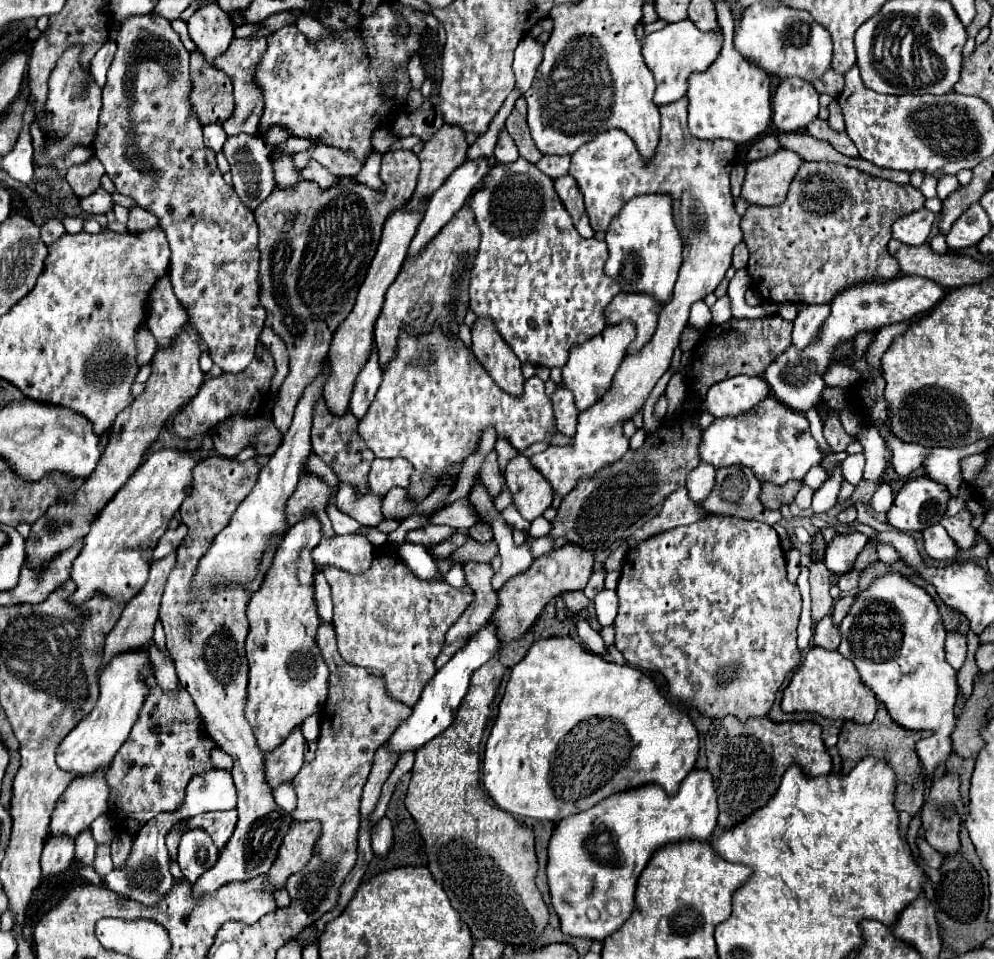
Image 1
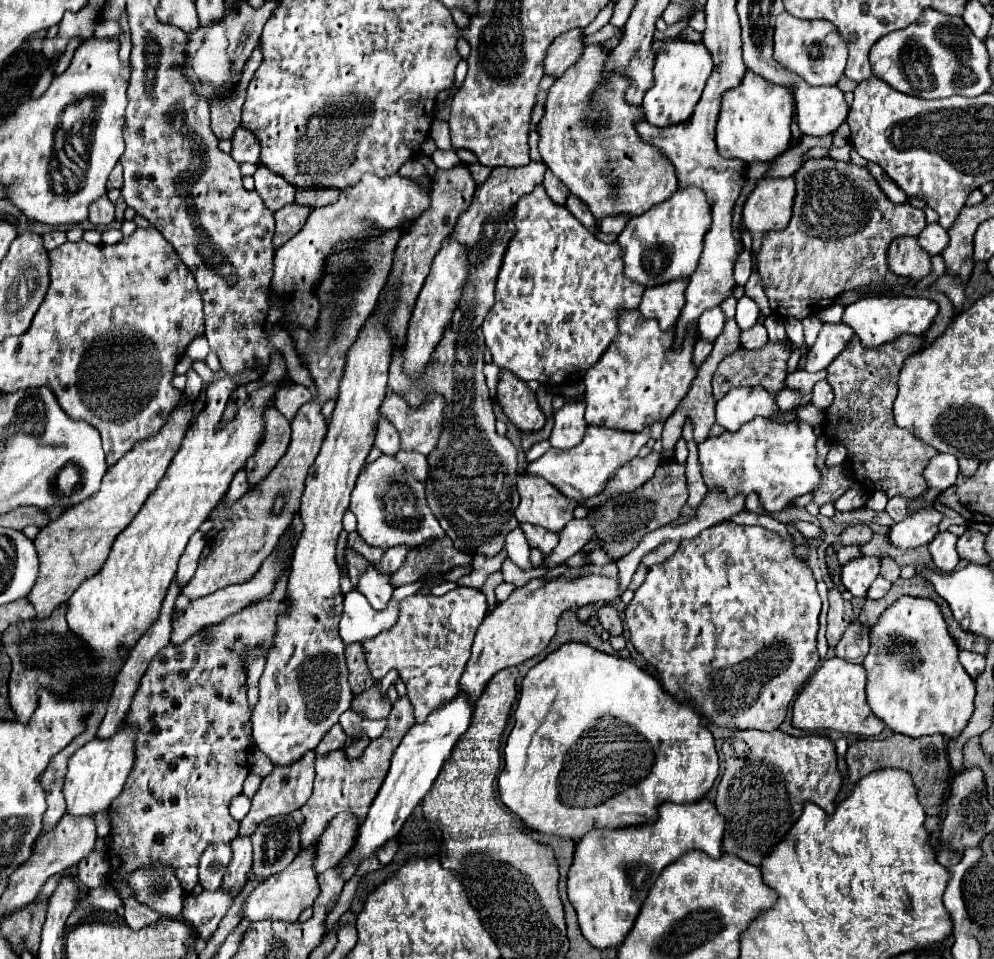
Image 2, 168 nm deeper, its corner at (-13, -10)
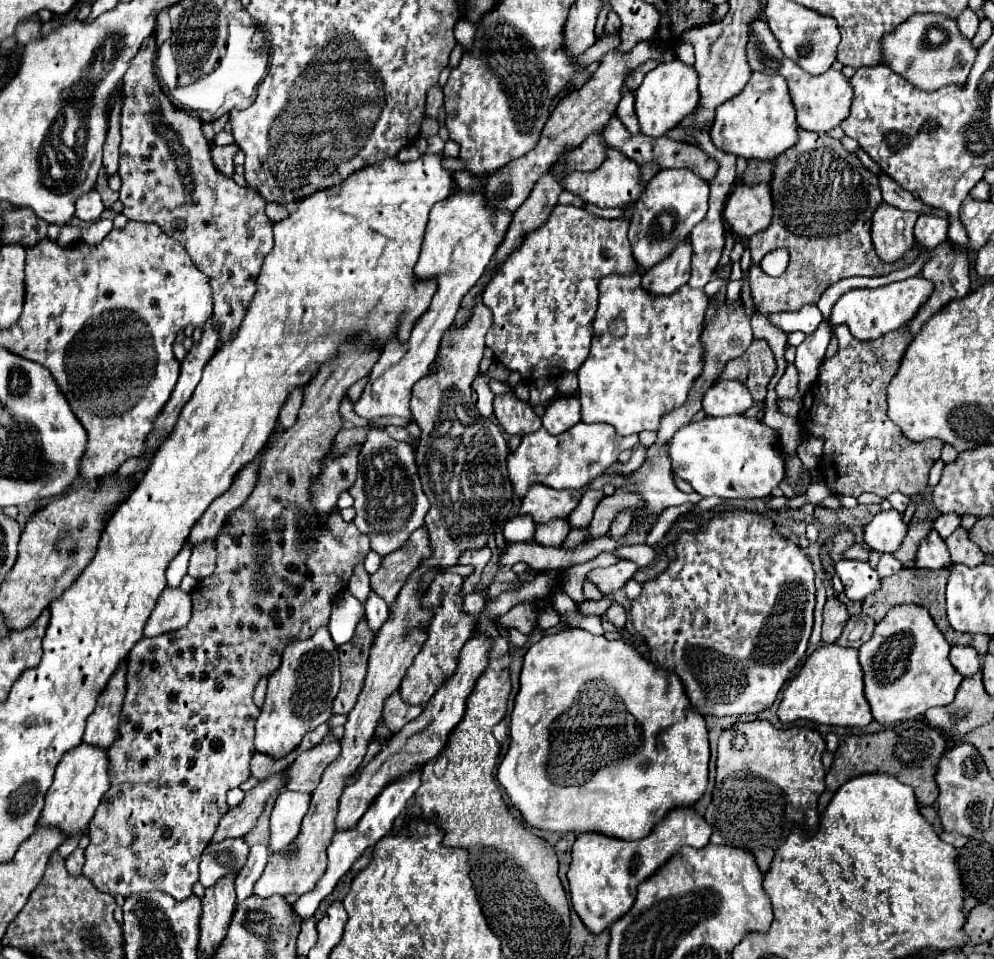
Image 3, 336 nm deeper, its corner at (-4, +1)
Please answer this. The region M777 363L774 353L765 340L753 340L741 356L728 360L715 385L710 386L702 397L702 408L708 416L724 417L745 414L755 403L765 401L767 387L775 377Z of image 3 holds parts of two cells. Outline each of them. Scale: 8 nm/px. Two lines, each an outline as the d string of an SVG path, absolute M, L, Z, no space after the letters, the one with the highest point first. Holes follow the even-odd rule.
M753 340L741 356L728 360L715 383L736 380L743 382L754 403L765 401L767 387L775 377L777 363L765 340Z
M736 380L715 383L702 397L702 408L711 417L745 414L753 405L748 387Z

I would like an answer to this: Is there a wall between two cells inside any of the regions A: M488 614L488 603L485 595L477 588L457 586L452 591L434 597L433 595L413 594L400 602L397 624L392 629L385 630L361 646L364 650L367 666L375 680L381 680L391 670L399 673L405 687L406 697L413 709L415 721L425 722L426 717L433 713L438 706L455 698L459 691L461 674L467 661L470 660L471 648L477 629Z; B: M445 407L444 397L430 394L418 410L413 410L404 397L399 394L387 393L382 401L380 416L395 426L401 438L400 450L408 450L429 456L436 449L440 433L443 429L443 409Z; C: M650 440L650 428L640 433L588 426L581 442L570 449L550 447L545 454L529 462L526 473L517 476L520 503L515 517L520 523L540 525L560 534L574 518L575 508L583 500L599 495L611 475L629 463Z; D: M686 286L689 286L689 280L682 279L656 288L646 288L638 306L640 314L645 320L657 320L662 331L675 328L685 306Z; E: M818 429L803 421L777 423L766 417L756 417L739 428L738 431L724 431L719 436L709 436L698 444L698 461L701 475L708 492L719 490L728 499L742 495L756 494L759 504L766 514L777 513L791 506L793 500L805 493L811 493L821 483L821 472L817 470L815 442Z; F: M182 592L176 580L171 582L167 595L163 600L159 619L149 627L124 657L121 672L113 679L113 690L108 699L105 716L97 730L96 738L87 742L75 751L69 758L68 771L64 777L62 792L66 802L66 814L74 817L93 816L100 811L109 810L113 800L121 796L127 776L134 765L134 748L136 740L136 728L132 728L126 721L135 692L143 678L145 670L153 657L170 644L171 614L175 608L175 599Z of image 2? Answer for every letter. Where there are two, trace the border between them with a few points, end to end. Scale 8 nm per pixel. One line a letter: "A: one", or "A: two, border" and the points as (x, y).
A: one
B: one
C: two, border (525, 473), (544, 478), (562, 494), (579, 502)
D: one
E: one
F: two, border (125, 720), (109, 738), (95, 738)

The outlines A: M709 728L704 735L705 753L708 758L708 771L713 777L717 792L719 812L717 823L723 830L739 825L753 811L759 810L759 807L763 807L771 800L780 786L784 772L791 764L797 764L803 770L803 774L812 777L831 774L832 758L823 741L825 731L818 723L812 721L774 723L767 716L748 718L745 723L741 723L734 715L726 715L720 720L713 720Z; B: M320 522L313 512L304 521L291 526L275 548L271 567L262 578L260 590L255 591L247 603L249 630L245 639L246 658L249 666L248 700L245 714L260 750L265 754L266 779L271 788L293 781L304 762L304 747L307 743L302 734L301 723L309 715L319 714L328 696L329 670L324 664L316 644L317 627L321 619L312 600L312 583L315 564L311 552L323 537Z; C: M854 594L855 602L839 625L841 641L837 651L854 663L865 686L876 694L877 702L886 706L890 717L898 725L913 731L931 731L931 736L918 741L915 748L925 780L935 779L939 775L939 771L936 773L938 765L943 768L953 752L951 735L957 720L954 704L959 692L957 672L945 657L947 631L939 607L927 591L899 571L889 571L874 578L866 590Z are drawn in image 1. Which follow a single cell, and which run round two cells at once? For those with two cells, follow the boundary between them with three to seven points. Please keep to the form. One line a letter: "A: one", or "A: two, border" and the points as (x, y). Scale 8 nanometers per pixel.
A: one
B: two, border (300, 726), (297, 725), (278, 746), (265, 754)
C: one

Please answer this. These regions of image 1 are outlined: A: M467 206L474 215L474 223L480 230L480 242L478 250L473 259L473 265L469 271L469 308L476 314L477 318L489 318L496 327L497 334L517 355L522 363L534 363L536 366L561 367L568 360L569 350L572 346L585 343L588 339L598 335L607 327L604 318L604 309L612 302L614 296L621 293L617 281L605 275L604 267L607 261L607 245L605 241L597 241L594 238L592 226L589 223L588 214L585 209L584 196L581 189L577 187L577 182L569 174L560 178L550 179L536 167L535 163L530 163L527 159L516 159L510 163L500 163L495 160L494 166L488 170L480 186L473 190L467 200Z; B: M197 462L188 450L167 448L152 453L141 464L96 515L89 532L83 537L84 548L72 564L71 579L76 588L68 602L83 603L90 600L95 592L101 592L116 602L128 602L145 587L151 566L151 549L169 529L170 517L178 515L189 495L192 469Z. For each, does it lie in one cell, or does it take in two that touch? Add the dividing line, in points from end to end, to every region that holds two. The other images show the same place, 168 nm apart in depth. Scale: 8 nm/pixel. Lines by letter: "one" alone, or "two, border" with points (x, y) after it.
A: two, border (553, 180), (555, 192), (577, 232), (581, 236), (593, 237)
B: one

